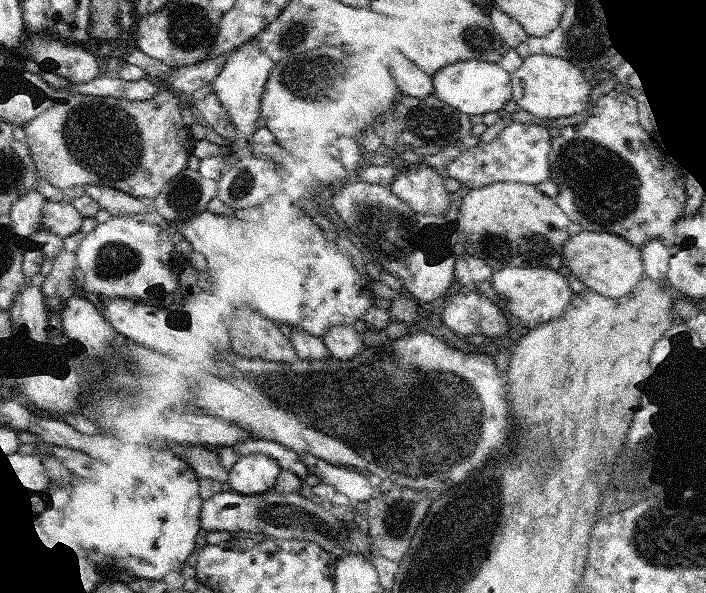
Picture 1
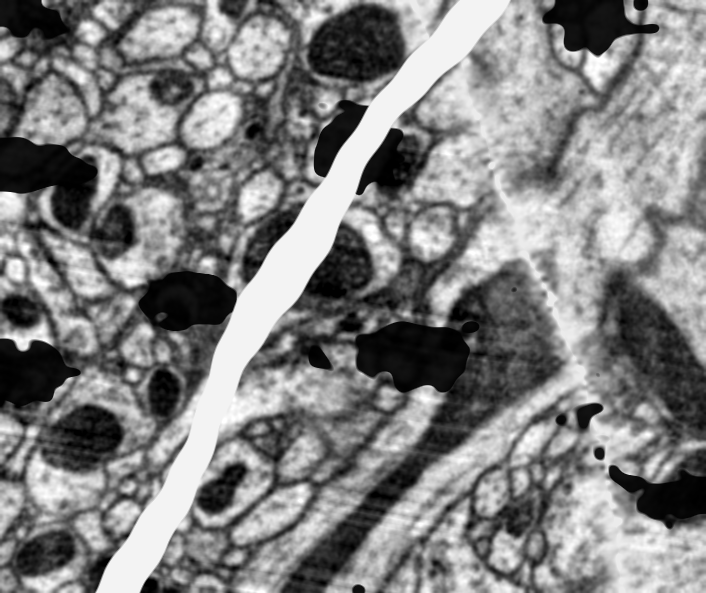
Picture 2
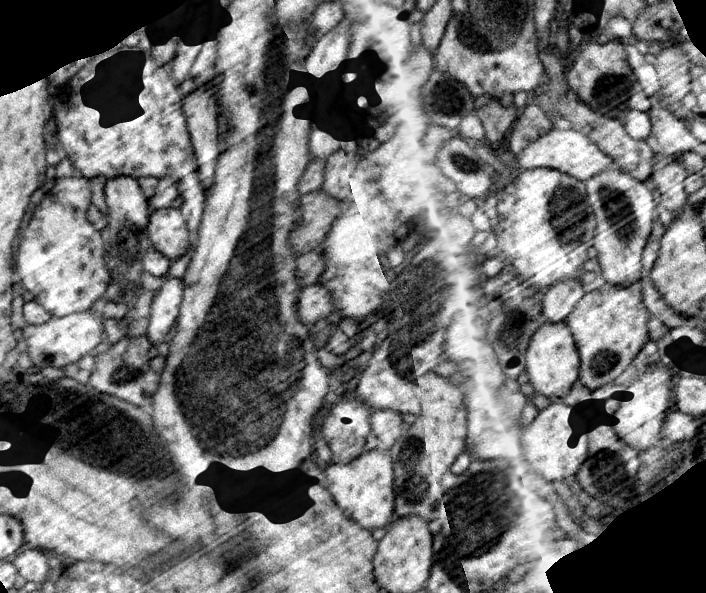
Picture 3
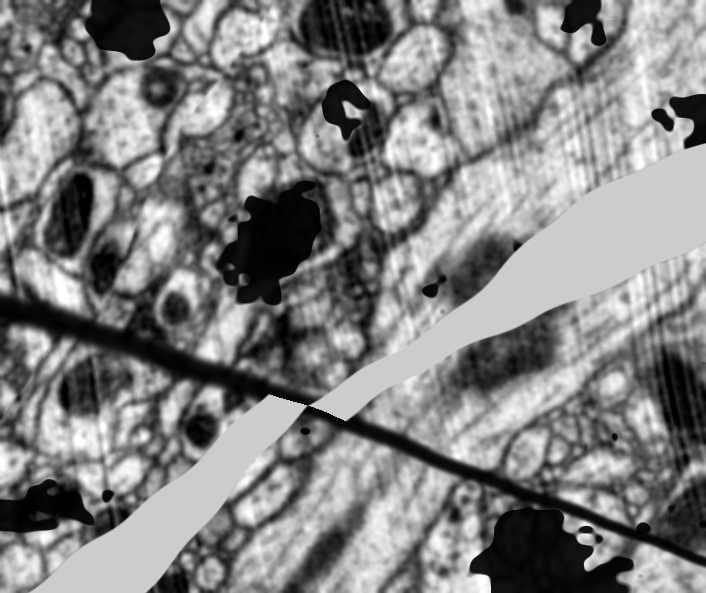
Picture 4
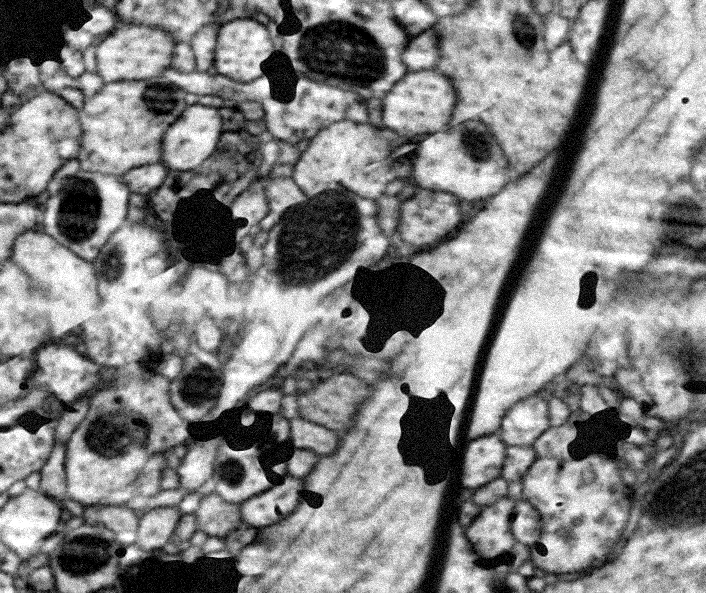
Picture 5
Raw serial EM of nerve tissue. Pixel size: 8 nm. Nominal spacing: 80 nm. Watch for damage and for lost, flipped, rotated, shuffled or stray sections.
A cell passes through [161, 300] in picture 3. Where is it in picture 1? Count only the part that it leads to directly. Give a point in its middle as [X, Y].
[354, 487]

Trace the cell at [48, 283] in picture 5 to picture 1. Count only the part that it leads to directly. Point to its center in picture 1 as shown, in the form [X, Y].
[240, 86]

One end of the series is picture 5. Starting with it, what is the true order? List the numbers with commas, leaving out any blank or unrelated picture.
5, 4, 2, 3, 1

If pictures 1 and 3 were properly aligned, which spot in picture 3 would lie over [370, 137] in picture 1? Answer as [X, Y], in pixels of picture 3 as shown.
[495, 271]

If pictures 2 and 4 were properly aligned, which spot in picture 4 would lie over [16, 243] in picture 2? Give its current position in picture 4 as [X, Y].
[6, 277]

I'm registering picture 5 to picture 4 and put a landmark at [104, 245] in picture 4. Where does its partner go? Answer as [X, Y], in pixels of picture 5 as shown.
[114, 236]

